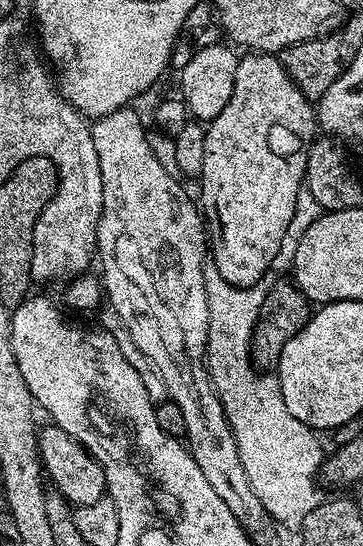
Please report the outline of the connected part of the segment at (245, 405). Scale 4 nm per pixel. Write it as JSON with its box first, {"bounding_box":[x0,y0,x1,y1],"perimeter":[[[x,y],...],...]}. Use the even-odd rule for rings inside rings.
{"bounding_box":[202,262,324,529],"perimeter":[[[213,262],[206,263],[202,269],[208,302],[206,373],[210,375],[214,392],[234,432],[238,457],[240,462],[244,462],[244,474],[248,474],[256,498],[260,498],[267,516],[275,525],[283,529],[301,529],[304,518],[308,518],[320,503],[316,477],[322,467],[324,451],[318,441],[319,433],[300,422],[300,418],[292,418],[278,388],[277,375],[265,376],[254,369],[254,327],[267,285],[261,283],[251,288],[237,288],[220,278]]]}

